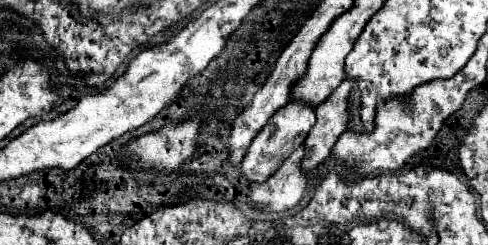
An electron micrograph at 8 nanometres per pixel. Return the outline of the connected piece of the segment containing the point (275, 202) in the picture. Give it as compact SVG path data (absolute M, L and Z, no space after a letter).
M301 144L267 182L249 186L249 202L257 208L281 212L301 202L307 186L307 172L301 168L305 144Z

